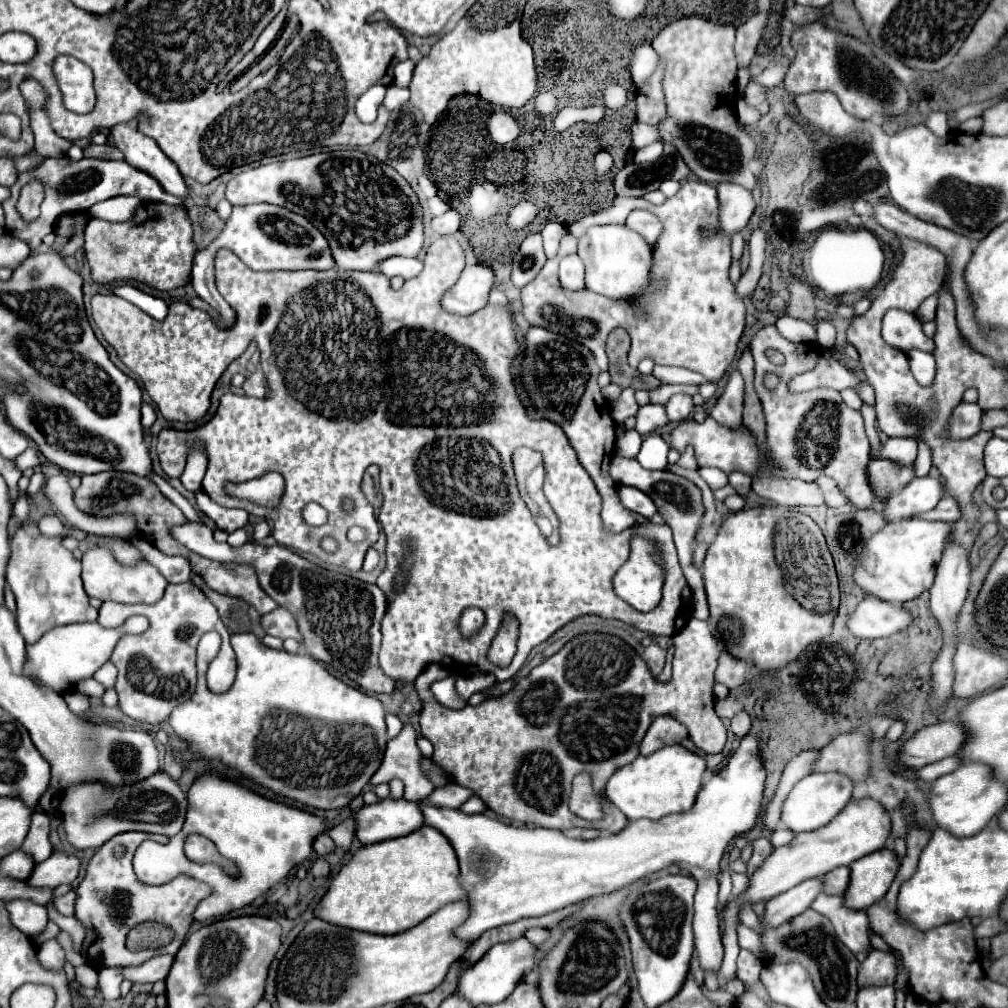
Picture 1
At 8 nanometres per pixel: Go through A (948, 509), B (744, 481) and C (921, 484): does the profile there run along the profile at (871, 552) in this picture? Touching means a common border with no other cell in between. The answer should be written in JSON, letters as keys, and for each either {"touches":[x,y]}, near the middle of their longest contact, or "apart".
{"A":{"touches":[938,520]},"B":"apart","C":{"touches":[902,519]}}

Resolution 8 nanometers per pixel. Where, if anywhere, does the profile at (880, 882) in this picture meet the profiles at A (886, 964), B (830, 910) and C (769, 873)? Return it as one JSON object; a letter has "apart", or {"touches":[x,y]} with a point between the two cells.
{"A":"apart","B":{"touches":[850,908]},"C":{"touches":[866,855]}}

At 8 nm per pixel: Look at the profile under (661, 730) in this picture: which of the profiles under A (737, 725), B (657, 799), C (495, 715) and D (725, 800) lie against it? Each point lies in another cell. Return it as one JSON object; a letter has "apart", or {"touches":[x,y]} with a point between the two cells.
{"A":"apart","B":{"touches":[660,749]},"C":{"touches":[656,717]},"D":"apart"}

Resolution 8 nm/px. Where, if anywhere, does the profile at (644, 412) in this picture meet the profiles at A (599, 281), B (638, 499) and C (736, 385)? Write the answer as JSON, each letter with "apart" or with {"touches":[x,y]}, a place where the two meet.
{"A":"apart","B":"apart","C":"apart"}

